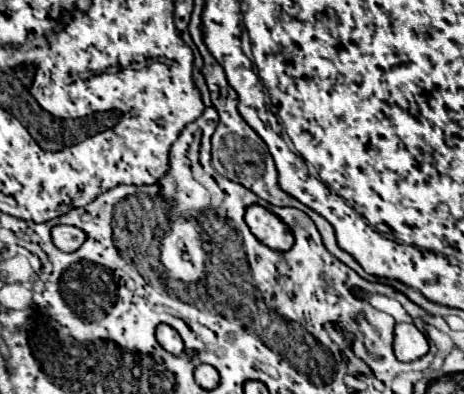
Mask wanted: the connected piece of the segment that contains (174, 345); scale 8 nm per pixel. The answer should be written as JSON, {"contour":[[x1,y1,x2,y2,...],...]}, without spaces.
{"contour":[[159,324,155,336,157,336,157,342,159,342,167,352,171,352,173,356,179,356,179,354,183,352,183,340,181,340,181,336,179,336,171,326]]}

